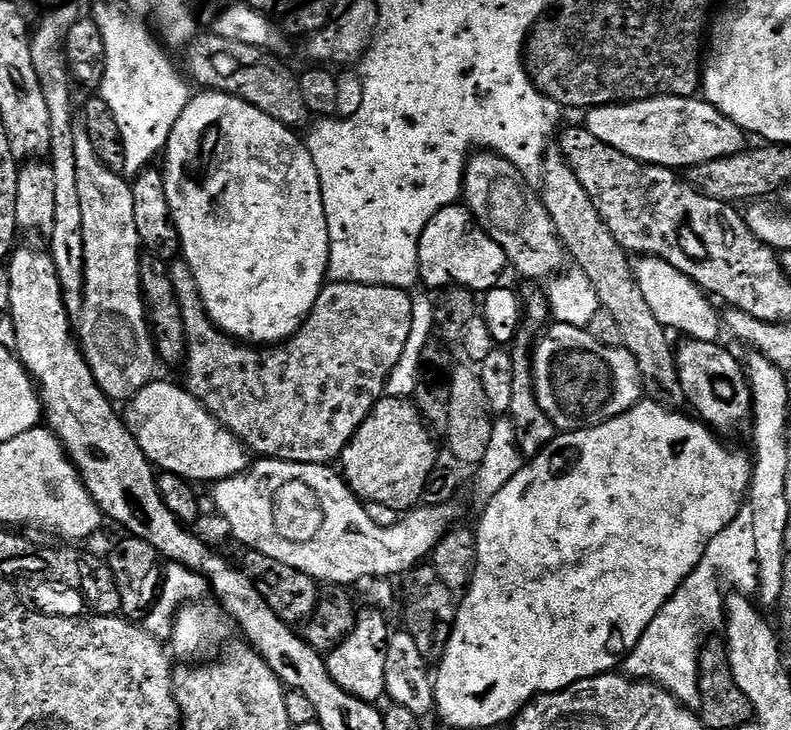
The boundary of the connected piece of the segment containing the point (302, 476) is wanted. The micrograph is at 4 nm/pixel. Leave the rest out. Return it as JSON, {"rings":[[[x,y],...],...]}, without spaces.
{"rings":[[[260,458],[236,476],[215,481],[211,488],[212,500],[221,518],[228,523],[233,538],[245,544],[245,549],[260,552],[278,562],[286,562],[286,566],[294,566],[294,570],[302,570],[302,574],[310,574],[317,582],[324,584],[353,586],[373,578],[403,577],[411,573],[417,564],[431,557],[441,537],[449,531],[448,523],[456,516],[451,508],[453,505],[448,502],[417,506],[403,513],[394,527],[386,528],[370,518],[367,507],[360,497],[348,489],[343,475],[335,467],[326,464]]]}

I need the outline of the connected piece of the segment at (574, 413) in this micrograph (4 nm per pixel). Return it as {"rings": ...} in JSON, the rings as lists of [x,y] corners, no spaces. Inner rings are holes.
{"rings":[[[553,323],[539,337],[532,356],[532,378],[536,385],[538,406],[560,432],[577,432],[583,428],[593,428],[595,424],[601,424],[630,410],[642,399],[640,371],[634,354],[630,354],[623,346],[606,346],[598,342],[598,338],[591,336],[587,328],[575,328],[569,324]]]}

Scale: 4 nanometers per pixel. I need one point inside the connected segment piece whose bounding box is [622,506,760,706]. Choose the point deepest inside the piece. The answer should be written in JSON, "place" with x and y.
{"place":[668,654]}

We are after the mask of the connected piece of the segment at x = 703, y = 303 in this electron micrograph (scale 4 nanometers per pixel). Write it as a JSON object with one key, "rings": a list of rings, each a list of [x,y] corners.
{"rings":[[[641,255],[635,261],[634,271],[638,286],[646,297],[646,302],[650,302],[650,310],[654,310],[654,318],[658,318],[658,322],[662,322],[665,328],[673,333],[685,332],[683,335],[693,340],[716,342],[721,339],[721,313],[719,311],[716,313],[712,309],[713,301],[709,299],[704,289],[696,285],[689,276],[674,270],[674,266],[670,266],[664,260],[659,260],[657,256]]]}

